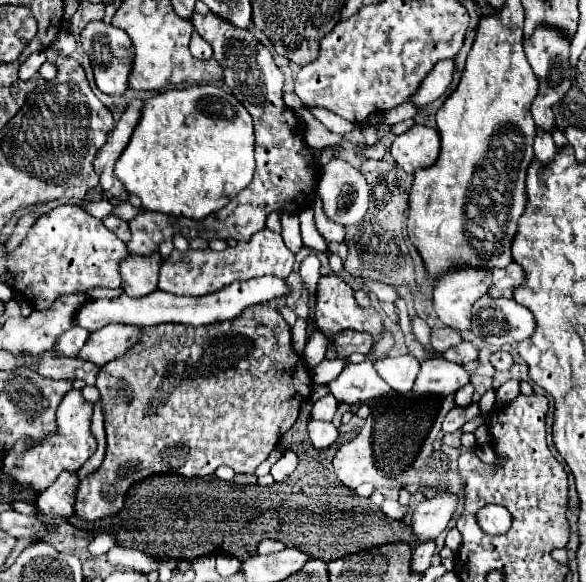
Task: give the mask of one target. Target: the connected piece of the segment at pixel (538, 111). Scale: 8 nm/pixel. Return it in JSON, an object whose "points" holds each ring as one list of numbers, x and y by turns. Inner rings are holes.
{"points":[[538,28,532,38,528,38,524,42,524,50,526,50,526,58,530,62,530,66,536,72,536,78,540,82,540,92,536,96,536,100,532,102,532,118,536,122,538,128,548,130,548,134,554,132,554,114,552,114,552,106,558,104,570,90,570,64,568,64,568,50,570,50,570,42,556,30,550,28]]}

